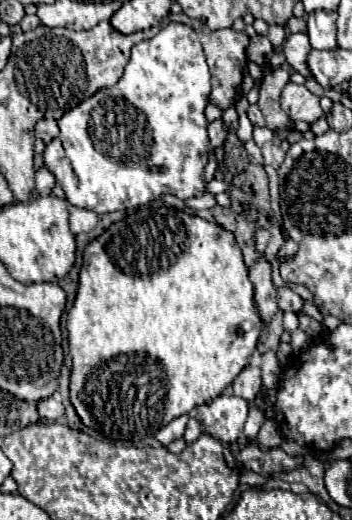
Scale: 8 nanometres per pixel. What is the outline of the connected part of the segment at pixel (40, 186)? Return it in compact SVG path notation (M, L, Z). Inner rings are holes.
M41 167L37 171L37 177L35 177L35 189L39 195L49 195L55 187L55 175L47 169L47 167Z

